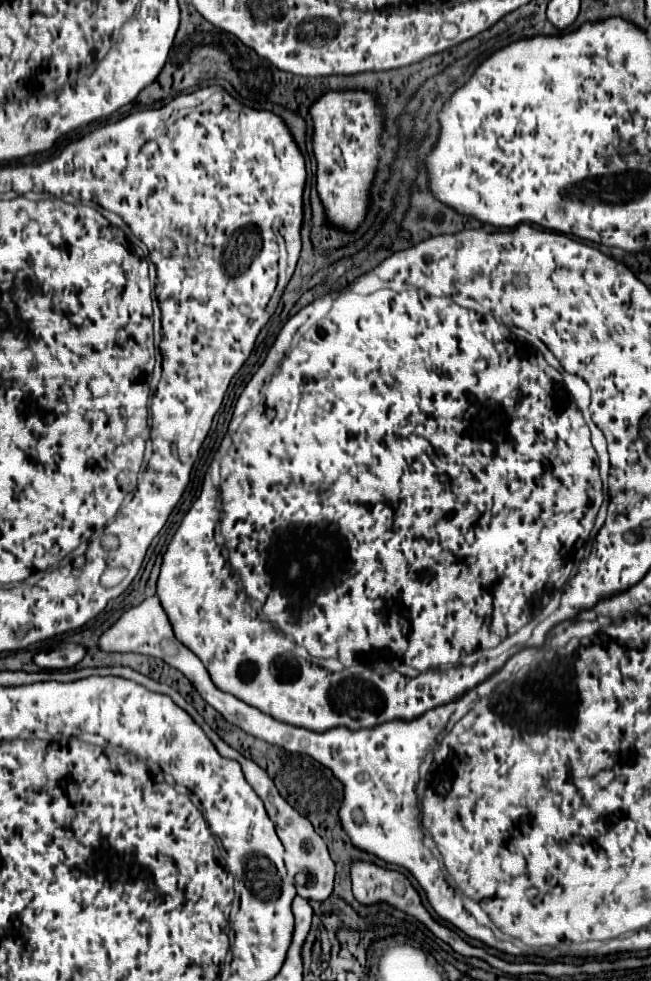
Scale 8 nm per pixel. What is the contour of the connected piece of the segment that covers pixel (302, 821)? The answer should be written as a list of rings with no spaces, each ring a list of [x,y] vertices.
[[[188,710],[190,716],[202,726],[202,730],[206,732],[206,736],[214,742],[216,750],[230,758],[230,760],[236,760],[238,764],[242,764],[242,772],[244,772],[244,778],[246,782],[254,788],[254,792],[260,796],[260,800],[264,802],[264,808],[270,816],[270,820],[276,824],[276,832],[286,848],[286,854],[284,854],[284,860],[286,860],[286,868],[288,868],[288,878],[294,882],[296,886],[296,892],[298,896],[306,898],[306,900],[318,900],[318,902],[324,902],[332,890],[334,890],[334,862],[328,854],[328,848],[324,844],[324,840],[314,832],[314,828],[310,826],[310,822],[306,818],[302,818],[276,790],[272,778],[256,764],[256,762],[250,762],[248,758],[244,758],[242,754],[238,754],[234,748],[226,746],[226,742],[222,742],[222,738],[218,738],[218,734],[214,734],[214,730],[210,726],[206,726],[206,722],[202,722],[202,716],[196,712],[196,710]]]

